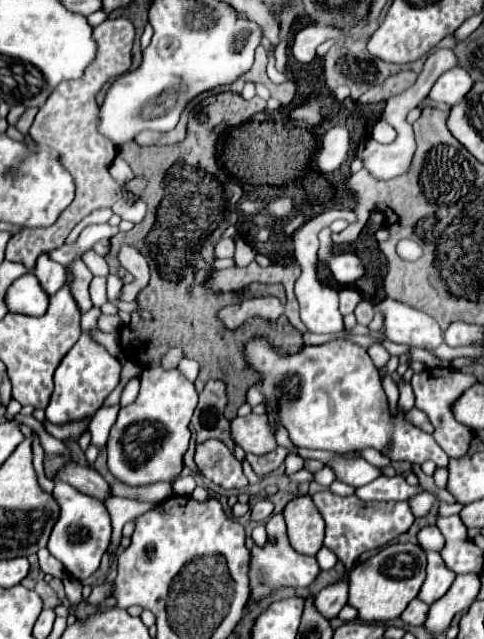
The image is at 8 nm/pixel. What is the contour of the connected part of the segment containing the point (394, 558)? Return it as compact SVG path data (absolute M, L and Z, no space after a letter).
M413 542L389 544L369 560L353 568L349 576L349 604L359 610L359 618L365 622L389 622L403 614L407 604L419 594L425 580L427 554L425 548Z

